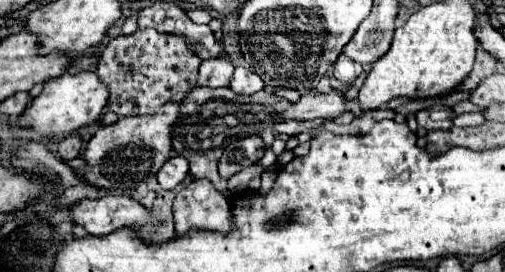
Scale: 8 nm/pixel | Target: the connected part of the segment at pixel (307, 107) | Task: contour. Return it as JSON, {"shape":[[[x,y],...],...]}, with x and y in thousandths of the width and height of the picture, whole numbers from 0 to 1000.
{"shape":[[[382,324],[358,390],[354,441],[343,463],[343,544],[354,574],[374,588],[374,625],[386,654],[410,654],[426,684],[426,699],[446,706],[450,662],[442,662],[430,632],[430,596],[442,544],[453,522],[489,507],[497,493],[517,493],[521,478],[541,478],[545,449],[556,441],[620,441],[620,434],[667,434],[691,412],[687,360],[675,331],[640,338],[608,338],[588,375],[572,375],[533,338],[505,338],[493,353],[465,346],[457,324]]]}

